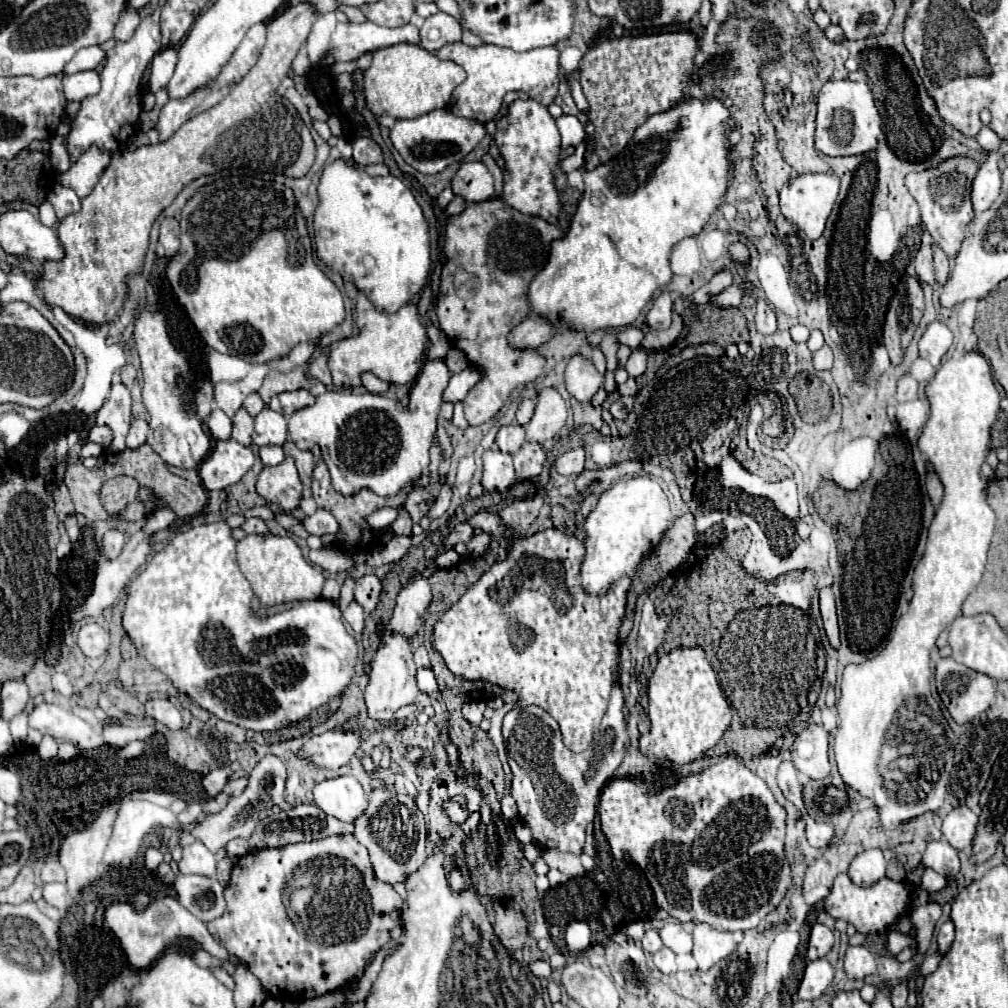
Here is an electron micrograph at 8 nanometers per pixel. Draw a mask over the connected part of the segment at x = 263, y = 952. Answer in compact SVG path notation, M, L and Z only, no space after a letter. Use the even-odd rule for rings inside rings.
M331 835L279 849L251 849L231 871L231 881L225 887L225 903L225 913L209 923L209 933L215 941L239 957L271 997L279 1001L305 1001L335 991L353 977L361 977L369 957L389 941L389 931L397 925L397 921L389 917L389 911L399 909L403 899L391 885L377 881L367 849L359 845L353 835ZM283 889L285 893L303 891L301 919L293 909L289 913L283 905Z

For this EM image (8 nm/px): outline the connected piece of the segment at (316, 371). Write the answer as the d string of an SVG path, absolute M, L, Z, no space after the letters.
M321 353L317 359L313 359L313 363L309 367L309 373L313 377L317 377L319 381L323 381L325 385L331 385L331 373L329 373L327 359L329 359L329 353Z

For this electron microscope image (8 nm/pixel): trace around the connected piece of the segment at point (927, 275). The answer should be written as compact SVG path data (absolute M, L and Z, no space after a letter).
M923 243L921 249L915 255L915 271L921 283L931 285L935 281L933 277L933 245L931 243Z

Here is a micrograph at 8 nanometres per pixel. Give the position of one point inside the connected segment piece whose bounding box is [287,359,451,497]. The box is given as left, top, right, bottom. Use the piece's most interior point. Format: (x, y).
(369, 441)

